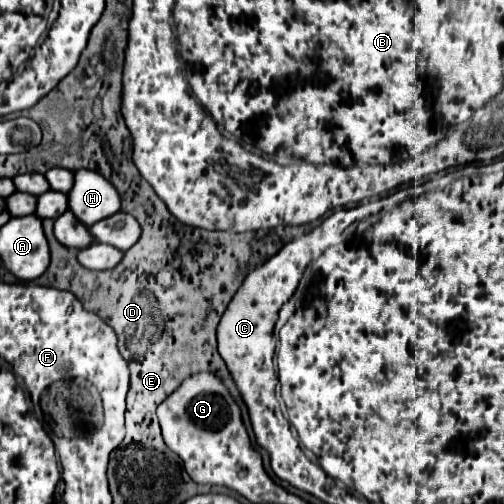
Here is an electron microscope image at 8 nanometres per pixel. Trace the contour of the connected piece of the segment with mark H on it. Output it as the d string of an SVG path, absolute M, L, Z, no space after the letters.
M77 170L75 186L69 192L69 210L85 226L119 212L121 198L115 186L93 170Z

